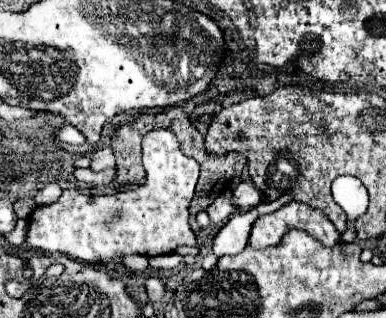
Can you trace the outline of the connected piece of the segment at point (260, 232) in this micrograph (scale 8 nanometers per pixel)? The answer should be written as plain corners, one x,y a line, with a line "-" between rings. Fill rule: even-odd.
289,202
279,210
255,220
249,236
249,246
255,250
279,246
283,236
293,228
305,230
307,234
315,236
317,242
329,248
341,240
341,234
321,210
299,202

